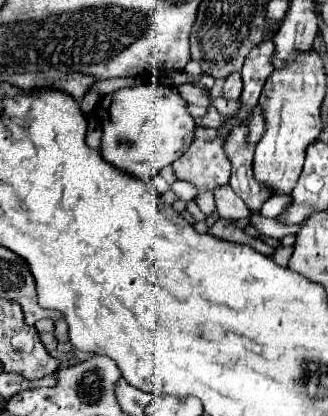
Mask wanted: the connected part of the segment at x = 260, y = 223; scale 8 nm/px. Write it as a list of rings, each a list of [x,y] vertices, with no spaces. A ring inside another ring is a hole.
[[[253,214],[250,216],[250,224],[267,237],[281,239],[287,235],[297,234],[304,222],[288,226],[280,223],[276,219],[265,218],[259,214]]]

